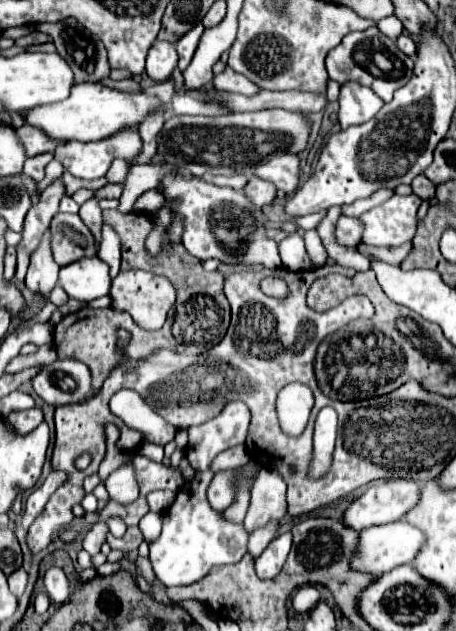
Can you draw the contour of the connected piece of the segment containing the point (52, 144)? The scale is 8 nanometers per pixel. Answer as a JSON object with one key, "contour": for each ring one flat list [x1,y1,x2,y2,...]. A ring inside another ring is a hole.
{"contour":[[24,124,22,128,16,128,16,134,20,136,28,156,36,156,36,154,42,154,42,152,54,152,56,146,66,144,62,140,50,138,46,132,42,132,42,130,38,130,36,126,30,126,30,124]]}

